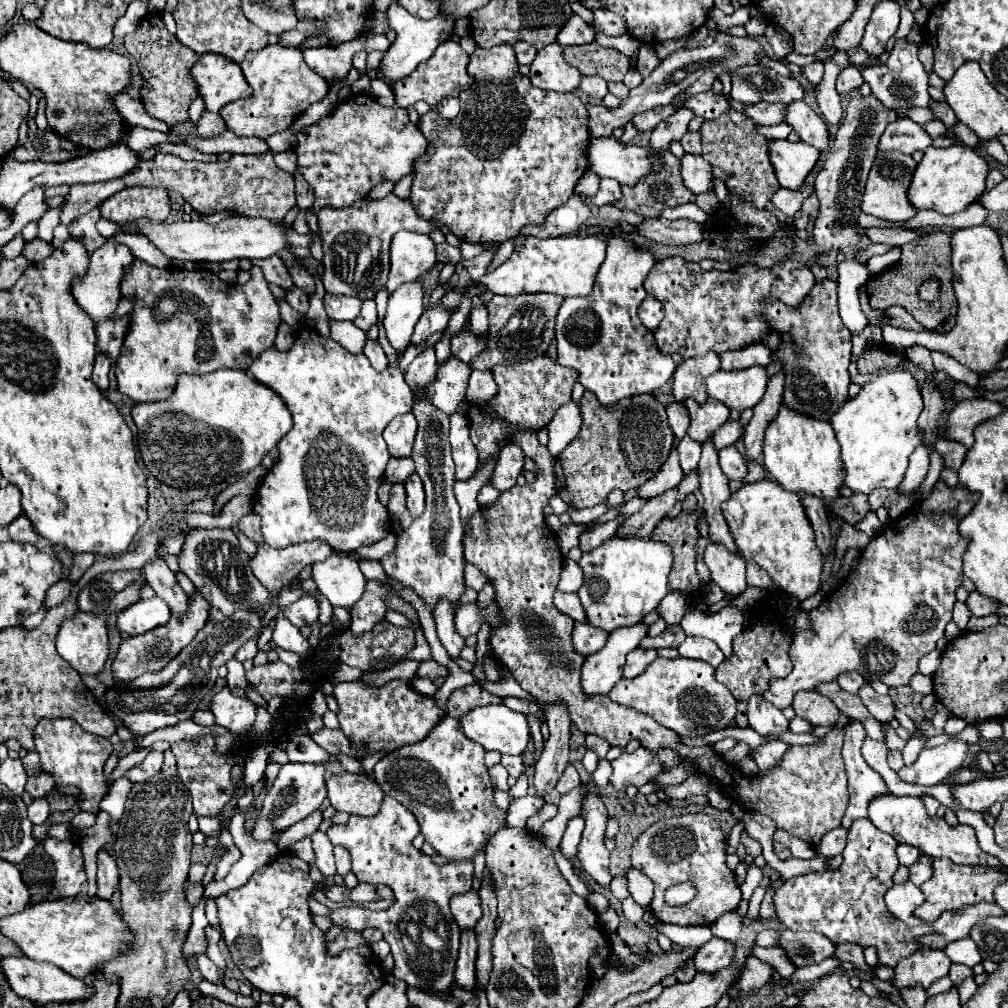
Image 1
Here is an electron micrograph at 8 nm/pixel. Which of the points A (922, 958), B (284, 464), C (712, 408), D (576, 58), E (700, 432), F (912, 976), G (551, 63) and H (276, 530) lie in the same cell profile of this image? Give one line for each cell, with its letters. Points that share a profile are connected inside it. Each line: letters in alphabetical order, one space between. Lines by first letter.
A F
B H
C E
D
G

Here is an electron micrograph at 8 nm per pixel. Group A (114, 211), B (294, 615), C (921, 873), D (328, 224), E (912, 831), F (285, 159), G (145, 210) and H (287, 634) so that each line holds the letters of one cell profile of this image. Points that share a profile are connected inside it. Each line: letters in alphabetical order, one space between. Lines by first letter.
A G
B
C
D
E
F
H

